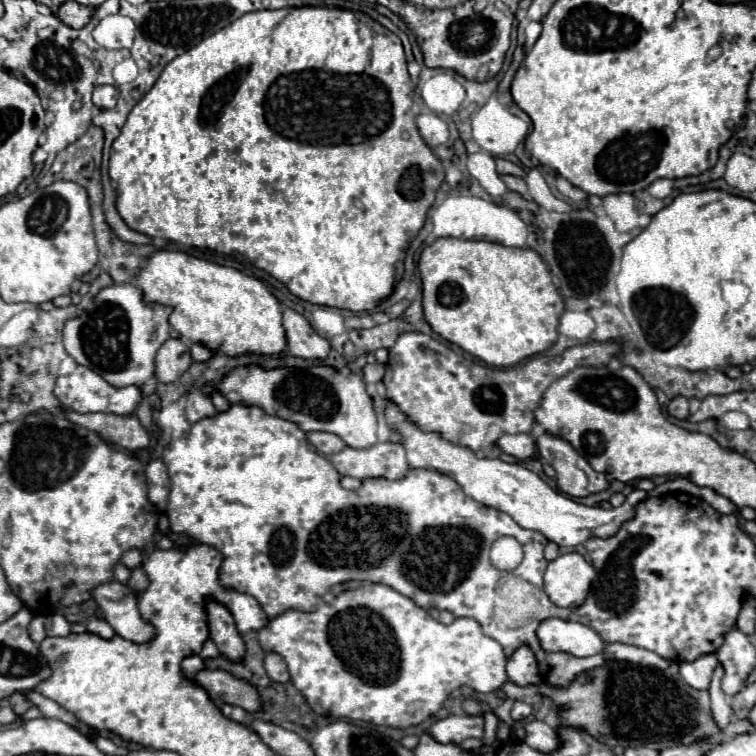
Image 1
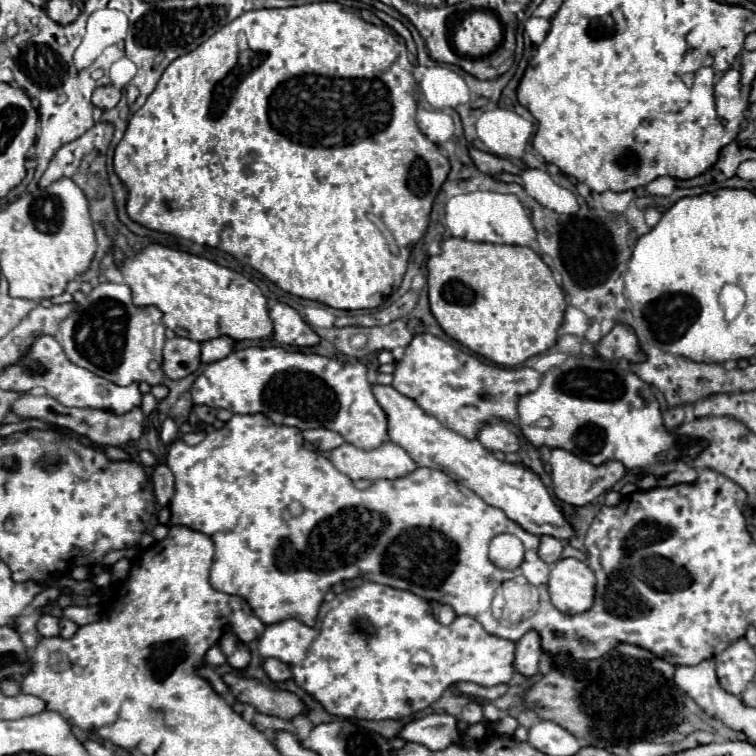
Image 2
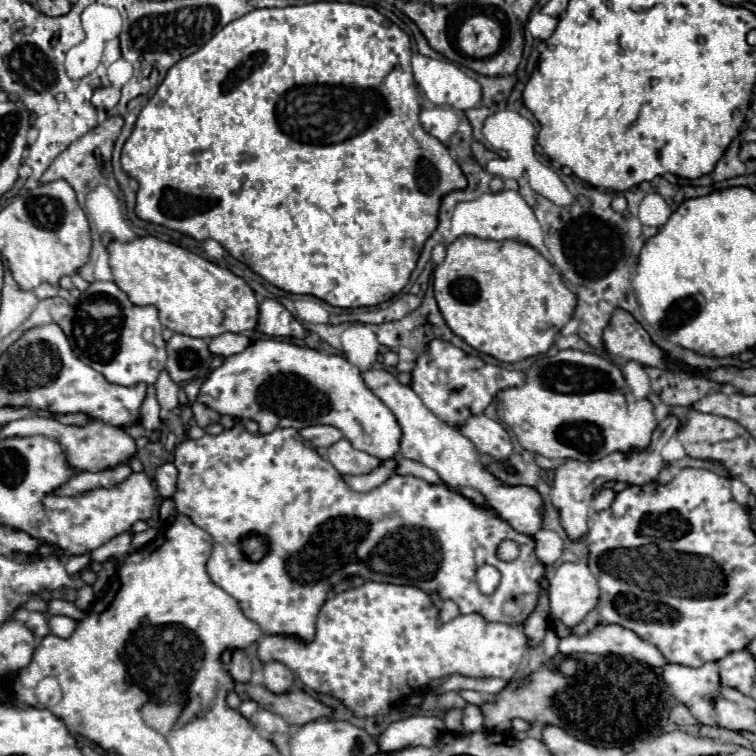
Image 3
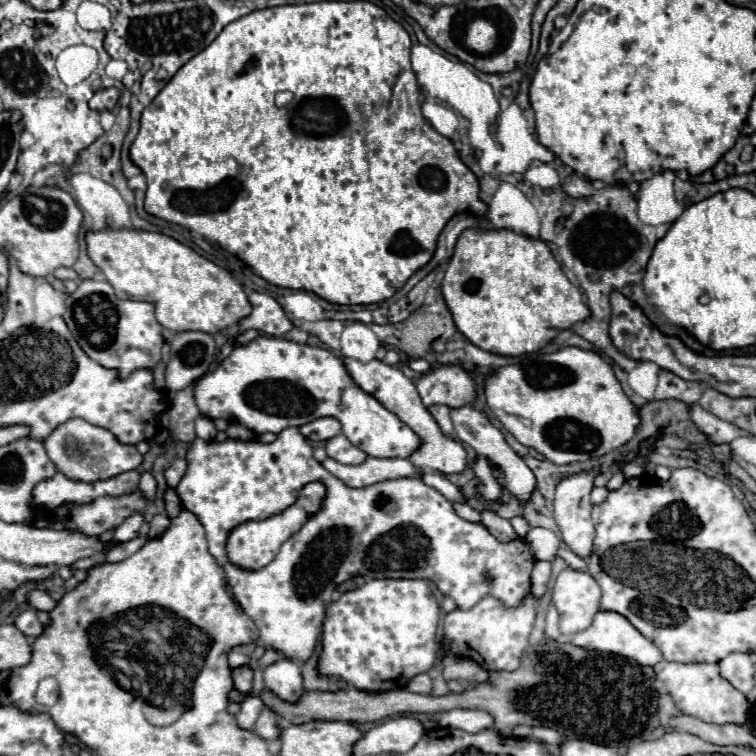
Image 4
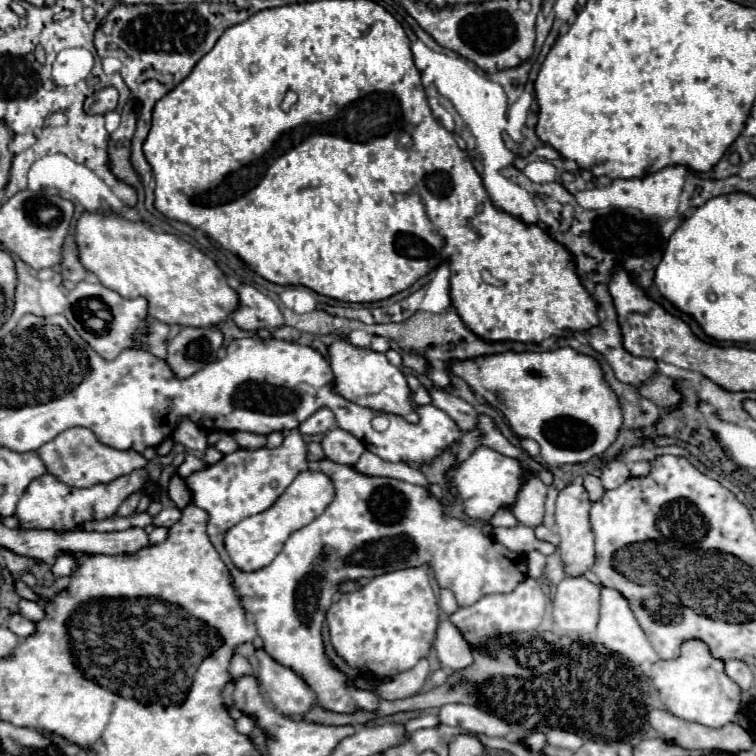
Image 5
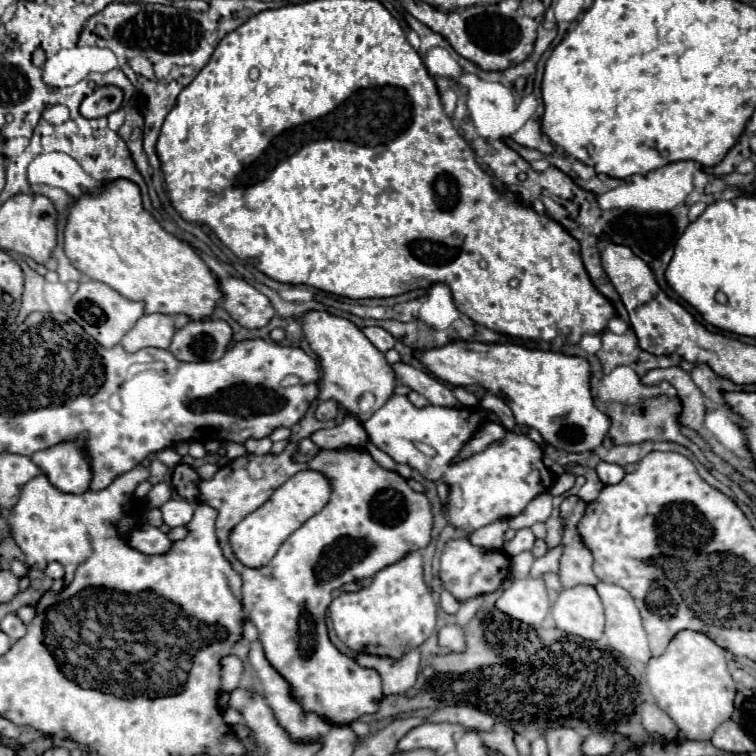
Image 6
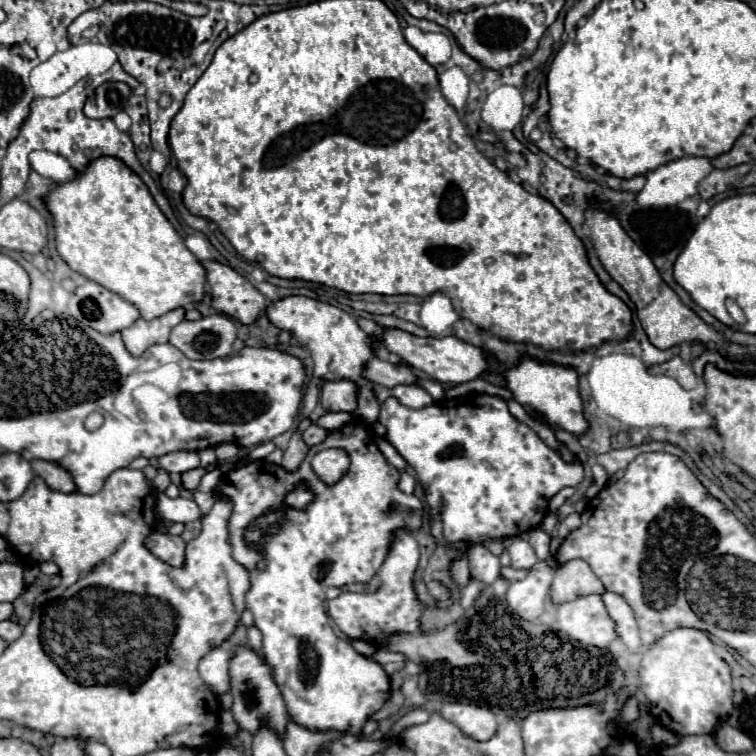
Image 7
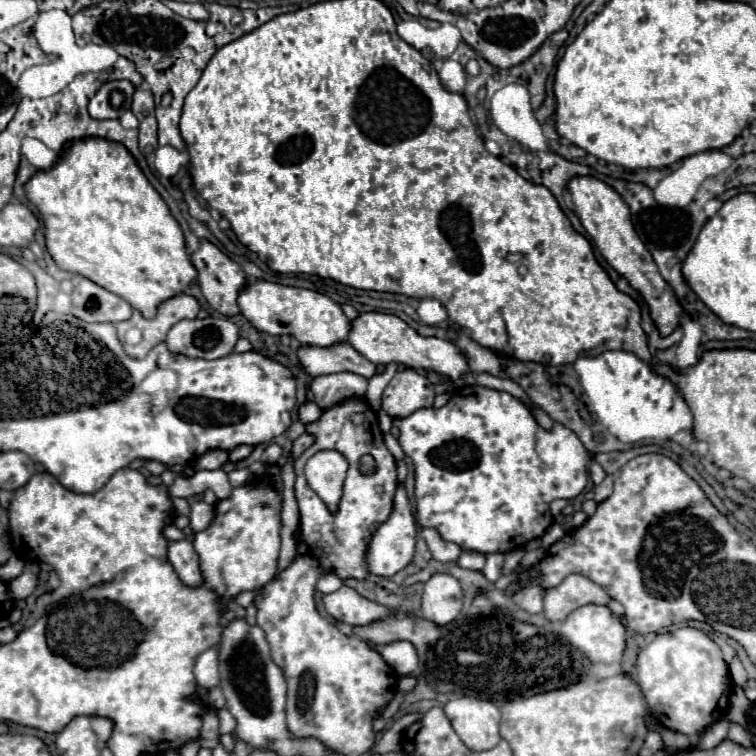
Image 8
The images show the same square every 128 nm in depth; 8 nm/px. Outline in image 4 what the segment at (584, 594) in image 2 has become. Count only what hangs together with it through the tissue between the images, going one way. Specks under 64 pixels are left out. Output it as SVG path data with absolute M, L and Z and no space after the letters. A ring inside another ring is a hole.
M566 568L554 584L552 602L560 614L560 632L576 634L586 630L600 610L600 586L590 574Z

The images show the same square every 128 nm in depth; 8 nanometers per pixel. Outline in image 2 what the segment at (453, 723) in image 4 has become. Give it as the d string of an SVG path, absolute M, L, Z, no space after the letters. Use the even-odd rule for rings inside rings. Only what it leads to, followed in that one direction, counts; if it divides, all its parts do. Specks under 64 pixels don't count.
M468 702L464 708L462 708L462 714L460 718L466 722L466 724L478 724L484 720L484 714L482 714L482 706L478 702Z

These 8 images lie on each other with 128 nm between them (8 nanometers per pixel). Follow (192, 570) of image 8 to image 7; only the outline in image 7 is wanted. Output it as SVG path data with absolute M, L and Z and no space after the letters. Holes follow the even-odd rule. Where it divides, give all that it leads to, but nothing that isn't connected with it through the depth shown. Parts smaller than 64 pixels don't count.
M154 532L154 534L150 536L150 540L154 542L154 546L150 548L152 554L156 554L160 560L164 560L166 564L170 564L170 566L174 566L174 568L182 568L182 566L184 566L186 542L184 542L180 536Z

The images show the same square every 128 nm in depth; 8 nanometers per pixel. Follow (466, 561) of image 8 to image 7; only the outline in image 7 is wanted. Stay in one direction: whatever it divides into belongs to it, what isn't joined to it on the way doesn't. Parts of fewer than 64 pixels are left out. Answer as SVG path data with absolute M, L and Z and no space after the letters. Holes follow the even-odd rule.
M480 544L468 546L466 560L468 560L468 568L470 568L470 574L474 580L492 584L498 578L500 560L496 556L492 556L484 546L480 546Z

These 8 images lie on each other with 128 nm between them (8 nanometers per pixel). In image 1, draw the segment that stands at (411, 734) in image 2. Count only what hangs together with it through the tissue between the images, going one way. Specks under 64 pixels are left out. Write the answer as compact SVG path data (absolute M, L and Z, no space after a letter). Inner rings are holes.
M448 716L436 720L426 734L436 738L440 744L460 744L466 738L482 738L484 718L482 716Z

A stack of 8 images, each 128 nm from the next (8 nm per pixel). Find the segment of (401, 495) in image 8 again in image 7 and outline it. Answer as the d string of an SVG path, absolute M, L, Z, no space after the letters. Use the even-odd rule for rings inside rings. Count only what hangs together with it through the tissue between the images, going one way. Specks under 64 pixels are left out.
M396 530L392 534L390 552L378 570L378 576L382 580L382 588L372 594L354 594L354 592L342 592L338 598L328 600L328 614L338 624L338 628L348 638L362 638L372 642L374 646L380 646L388 640L394 632L418 632L420 630L420 612L422 604L416 598L416 592L412 588L412 576L418 566L418 544L414 540L412 530Z

